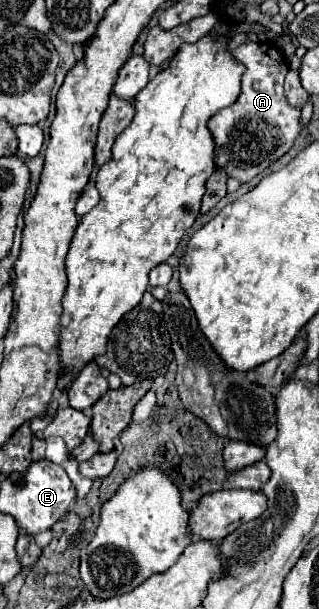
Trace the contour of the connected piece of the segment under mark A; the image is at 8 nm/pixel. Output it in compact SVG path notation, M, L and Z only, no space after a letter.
M271 40L245 42L243 46L233 50L233 56L247 68L241 82L241 98L233 106L219 110L209 120L209 130L217 142L215 164L219 168L225 168L227 176L249 182L293 146L297 134L301 132L301 110L291 108L285 100L283 82L289 66L285 54L277 44L273 44Z

